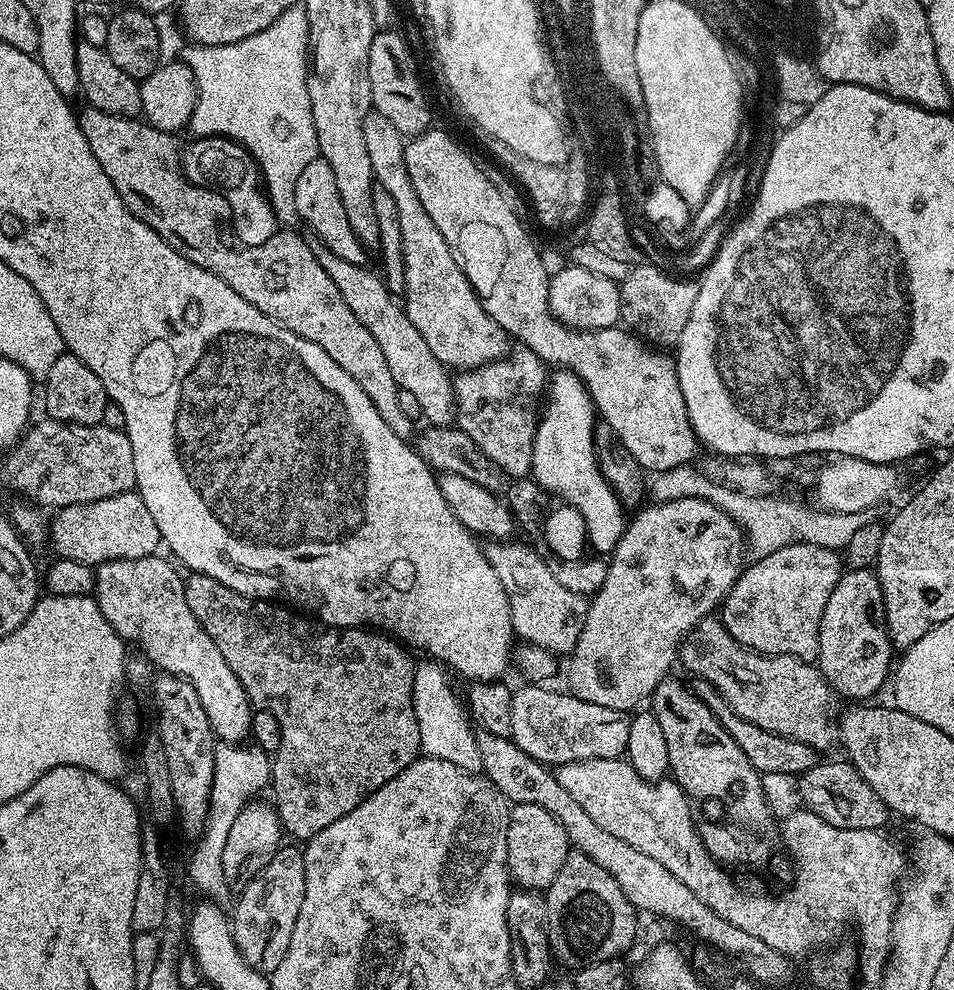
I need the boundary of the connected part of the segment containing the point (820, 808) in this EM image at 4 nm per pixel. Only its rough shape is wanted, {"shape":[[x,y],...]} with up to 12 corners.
{"shape":[[817,762],[799,803],[830,826],[883,829],[886,802],[853,764]]}

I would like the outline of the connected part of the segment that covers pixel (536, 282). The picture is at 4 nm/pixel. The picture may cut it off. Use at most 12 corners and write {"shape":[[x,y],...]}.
{"shape":[[437,126],[414,194],[486,314],[649,473],[701,451],[675,359],[550,310],[540,248]]}

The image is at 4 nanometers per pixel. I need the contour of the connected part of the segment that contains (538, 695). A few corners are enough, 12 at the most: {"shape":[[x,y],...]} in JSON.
{"shape":[[528,682],[511,740],[545,766],[615,760],[629,717]]}

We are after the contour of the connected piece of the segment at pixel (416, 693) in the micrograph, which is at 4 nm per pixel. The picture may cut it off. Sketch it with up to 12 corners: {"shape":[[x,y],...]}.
{"shape":[[416,664],[421,753],[479,773],[476,732],[448,674]]}

